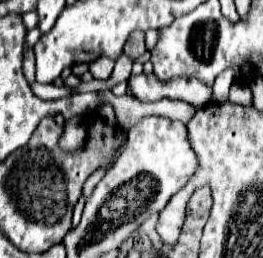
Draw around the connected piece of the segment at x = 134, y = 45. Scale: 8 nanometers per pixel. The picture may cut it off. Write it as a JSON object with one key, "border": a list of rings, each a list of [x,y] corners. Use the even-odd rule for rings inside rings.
{"border":[[[134,31],[129,36],[123,48],[124,53],[132,60],[143,55],[147,50],[145,46],[145,34],[142,31]]]}

